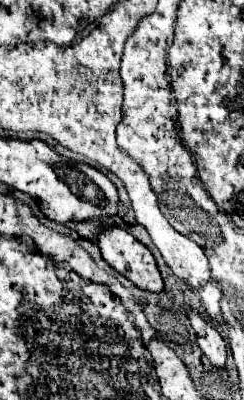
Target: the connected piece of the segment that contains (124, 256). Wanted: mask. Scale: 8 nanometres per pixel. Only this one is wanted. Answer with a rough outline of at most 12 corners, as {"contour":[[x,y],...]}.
{"contour":[[129,231],[97,235],[103,259],[139,289],[163,291],[153,253]]}

